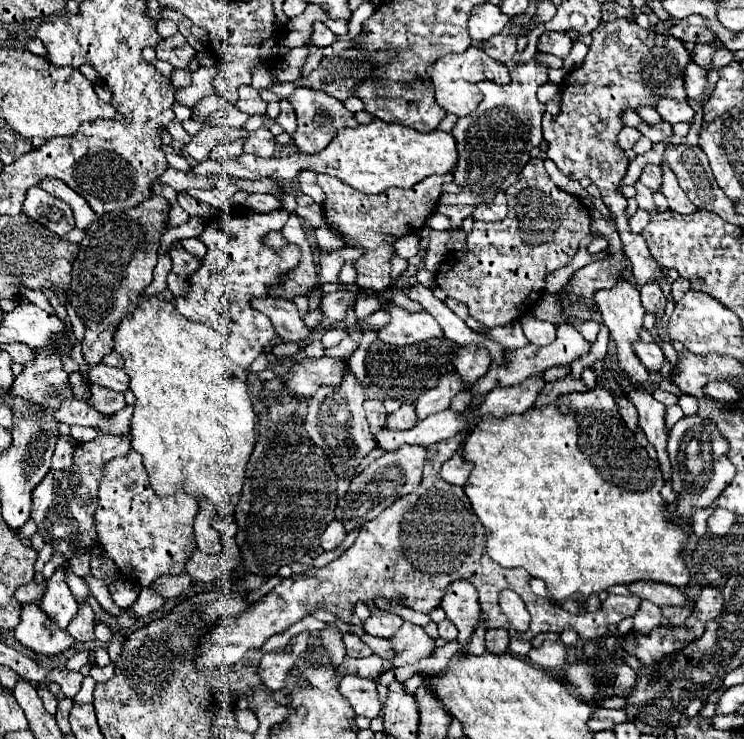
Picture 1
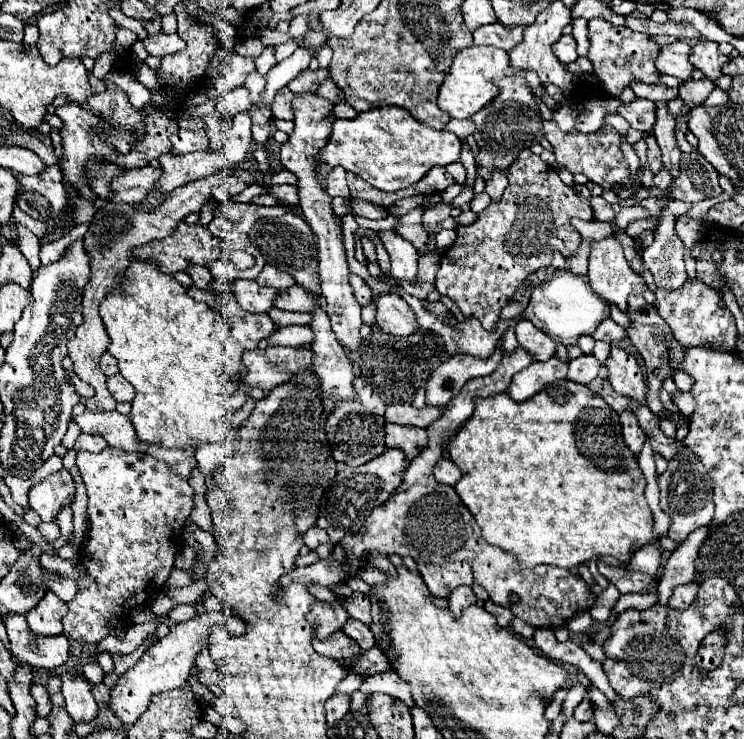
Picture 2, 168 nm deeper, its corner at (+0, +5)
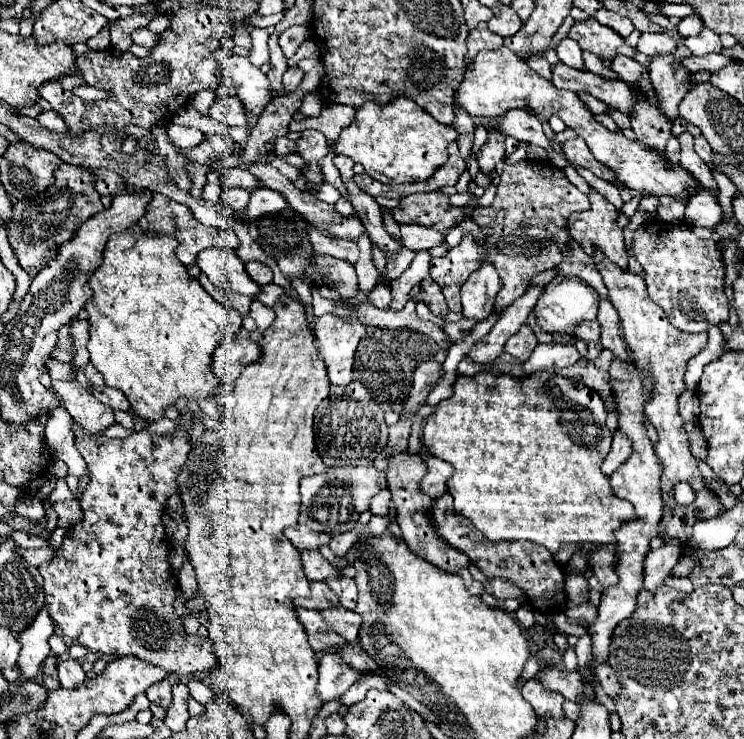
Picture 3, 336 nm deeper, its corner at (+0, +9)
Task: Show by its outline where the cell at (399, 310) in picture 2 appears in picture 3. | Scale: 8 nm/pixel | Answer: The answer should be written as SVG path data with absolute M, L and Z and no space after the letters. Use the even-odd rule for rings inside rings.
M375 284L375 288L367 294L367 300L377 308L387 308L391 302L391 290L387 284Z

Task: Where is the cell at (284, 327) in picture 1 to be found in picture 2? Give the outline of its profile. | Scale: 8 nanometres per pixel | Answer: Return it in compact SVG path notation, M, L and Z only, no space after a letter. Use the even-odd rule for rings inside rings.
M235 280L233 292L237 296L237 302L247 312L269 312L277 298L277 290L263 288L255 280Z

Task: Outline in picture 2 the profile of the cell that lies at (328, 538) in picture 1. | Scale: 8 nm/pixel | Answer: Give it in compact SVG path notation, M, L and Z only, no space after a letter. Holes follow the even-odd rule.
M313 526L313 528L309 528L309 530L305 532L303 542L313 550L313 548L317 548L317 544L325 544L325 542L329 542L329 534L327 534L323 528Z

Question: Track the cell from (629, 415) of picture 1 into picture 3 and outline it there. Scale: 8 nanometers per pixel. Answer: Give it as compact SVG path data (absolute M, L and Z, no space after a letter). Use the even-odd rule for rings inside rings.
M617 430L613 436L613 442L611 442L611 450L605 458L605 464L601 466L601 472L605 476L611 476L617 470L617 466L621 466L629 458L631 452L633 452L633 448L629 444L629 438L625 438L625 434Z

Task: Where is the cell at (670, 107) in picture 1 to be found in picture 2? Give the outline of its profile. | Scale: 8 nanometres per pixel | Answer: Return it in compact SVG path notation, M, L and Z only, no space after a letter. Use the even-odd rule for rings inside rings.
M635 82L635 86L631 86L631 90L637 94L637 98L647 98L651 102L671 102L675 98L679 98L679 92L675 88L669 88L665 84L641 84Z

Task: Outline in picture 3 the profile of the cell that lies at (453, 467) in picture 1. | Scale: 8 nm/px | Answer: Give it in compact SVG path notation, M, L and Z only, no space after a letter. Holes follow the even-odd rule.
M427 454L423 462L427 466L427 474L421 480L421 490L431 498L441 498L447 490L445 482L453 474L453 466L449 466L445 460L435 458L431 454Z

